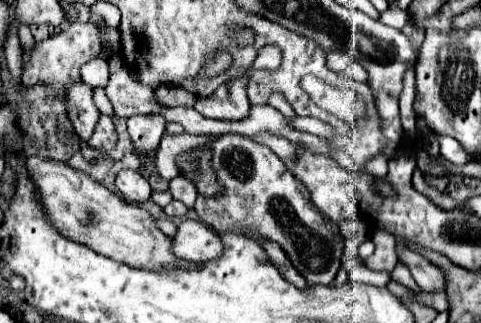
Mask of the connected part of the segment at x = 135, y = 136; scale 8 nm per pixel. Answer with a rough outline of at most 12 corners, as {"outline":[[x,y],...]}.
{"outline":[[135,114],[127,130],[135,154],[159,148],[165,134],[161,114]]}

